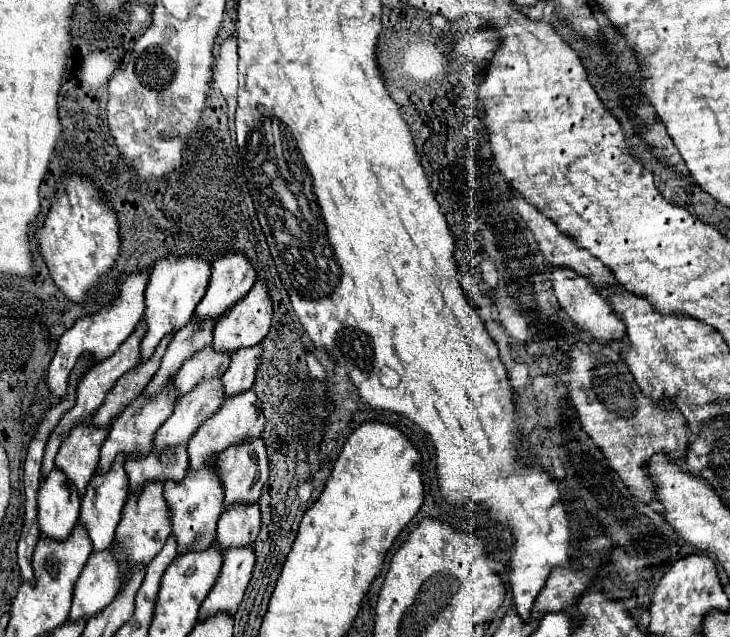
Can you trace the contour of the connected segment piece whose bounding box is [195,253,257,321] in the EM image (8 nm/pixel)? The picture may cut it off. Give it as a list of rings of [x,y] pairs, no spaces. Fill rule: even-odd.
[[[225,253],[223,257],[215,259],[207,293],[195,309],[197,321],[219,319],[249,293],[255,279],[255,269],[251,261],[243,257],[243,253]]]

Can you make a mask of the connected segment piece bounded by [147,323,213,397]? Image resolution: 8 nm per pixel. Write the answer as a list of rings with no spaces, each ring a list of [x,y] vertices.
[[[187,323],[187,329],[179,329],[179,333],[173,335],[173,341],[169,343],[169,347],[161,359],[159,371],[147,385],[149,397],[153,397],[157,391],[161,391],[161,387],[179,371],[179,367],[183,365],[185,359],[189,359],[201,347],[211,345],[211,337],[213,337],[213,325],[203,325],[203,329],[195,329],[195,325]]]

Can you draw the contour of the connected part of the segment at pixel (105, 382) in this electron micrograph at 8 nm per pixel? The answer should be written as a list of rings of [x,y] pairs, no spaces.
[[[139,321],[137,329],[127,337],[127,341],[125,341],[111,357],[107,357],[107,361],[103,361],[103,365],[93,365],[93,367],[81,377],[81,381],[79,381],[79,385],[77,385],[77,401],[75,401],[75,405],[61,417],[59,425],[53,429],[53,433],[51,433],[49,441],[47,441],[45,457],[43,457],[43,467],[41,467],[41,475],[43,475],[43,477],[49,475],[51,469],[55,467],[53,461],[55,461],[57,449],[59,449],[63,437],[71,431],[71,427],[75,427],[77,423],[81,423],[81,421],[85,421],[87,417],[91,417],[91,415],[101,407],[101,403],[103,403],[107,391],[115,385],[115,381],[117,381],[123,373],[127,373],[127,371],[131,371],[135,365],[139,365],[139,337],[143,337],[143,329],[147,329],[147,327],[143,325],[143,321]]]

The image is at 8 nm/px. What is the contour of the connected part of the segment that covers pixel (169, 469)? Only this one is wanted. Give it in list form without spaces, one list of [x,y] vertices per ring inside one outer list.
[[[171,449],[171,453],[163,453],[163,457],[155,457],[155,453],[147,453],[147,457],[139,457],[139,461],[125,461],[125,471],[129,475],[131,493],[139,491],[149,481],[181,481],[187,473],[187,449]]]

